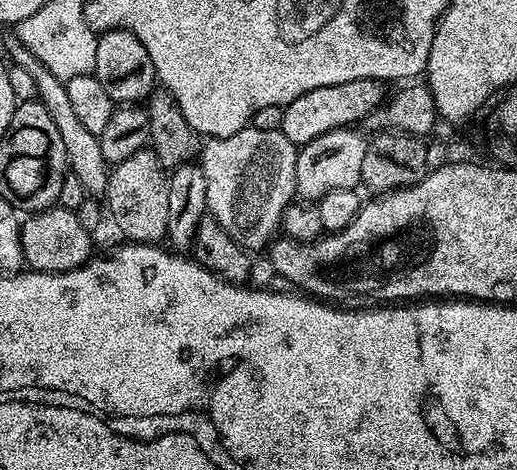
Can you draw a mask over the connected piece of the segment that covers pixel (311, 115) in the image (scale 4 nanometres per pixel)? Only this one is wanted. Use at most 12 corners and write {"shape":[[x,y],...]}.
{"shape":[[366,78],[305,92],[283,107],[298,148],[362,123],[384,105]]}

